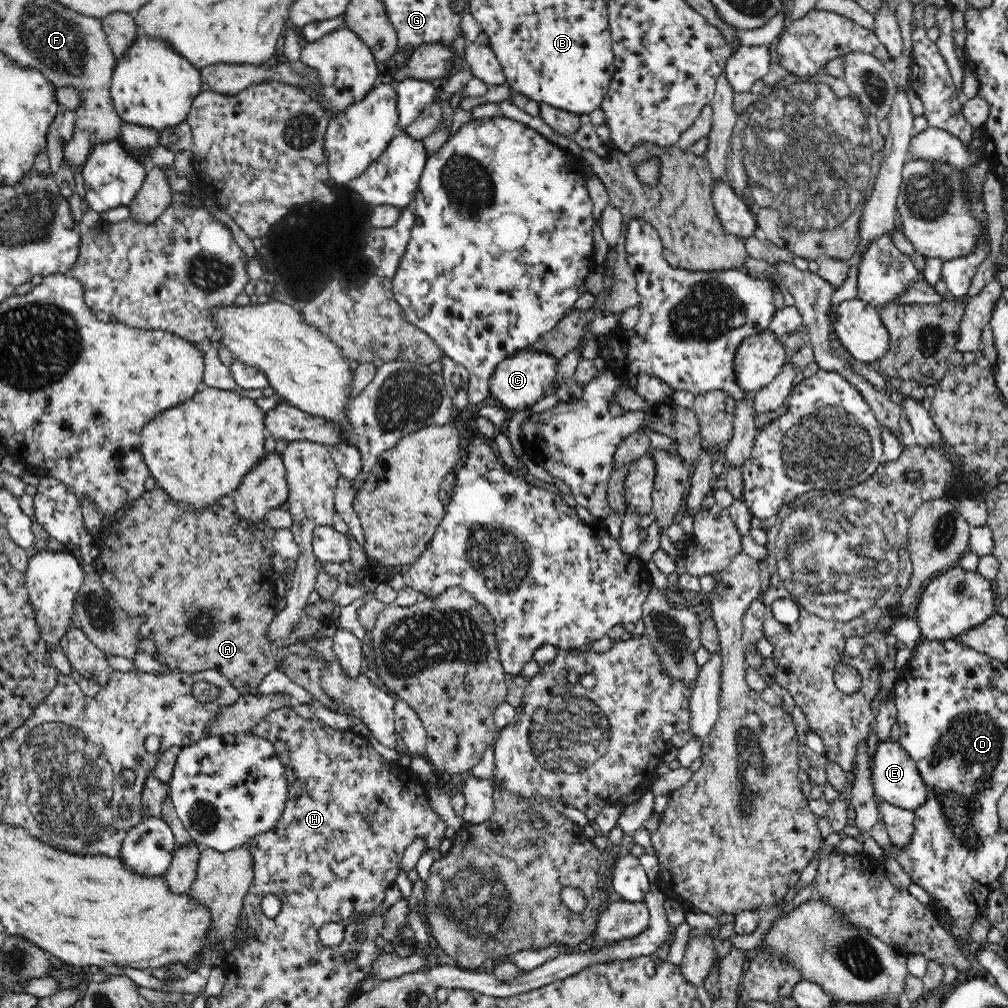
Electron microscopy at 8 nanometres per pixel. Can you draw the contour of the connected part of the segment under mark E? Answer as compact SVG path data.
M888 740L884 744L878 744L876 756L874 756L871 783L875 796L902 810L915 813L918 808L926 806L926 802L928 802L928 785L924 783L918 767L916 767L916 762L912 761L909 753L896 742Z

